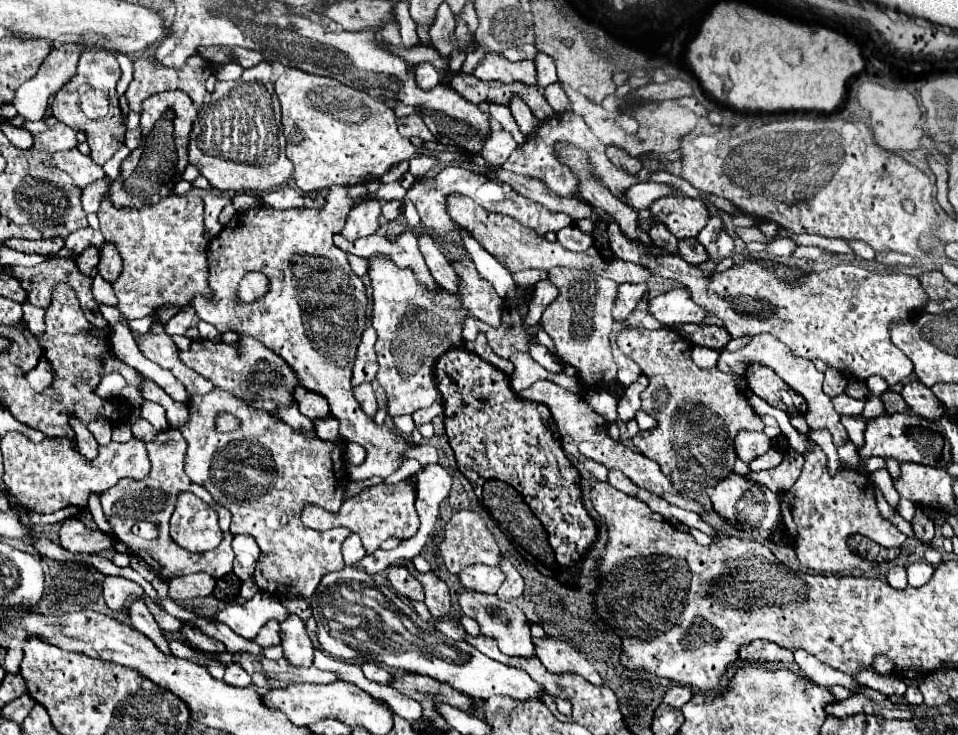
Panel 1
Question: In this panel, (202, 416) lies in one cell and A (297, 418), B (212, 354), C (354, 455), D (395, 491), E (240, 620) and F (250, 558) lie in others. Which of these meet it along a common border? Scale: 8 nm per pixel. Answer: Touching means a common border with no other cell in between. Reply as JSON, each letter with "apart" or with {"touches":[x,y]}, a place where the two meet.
{"A":{"touches":[290,425]},"B":{"touches":[244,400]},"C":{"touches":[344,454]},"D":{"touches":[325,510]},"E":{"touches":[270,592]},"F":{"touches":[257,546]}}

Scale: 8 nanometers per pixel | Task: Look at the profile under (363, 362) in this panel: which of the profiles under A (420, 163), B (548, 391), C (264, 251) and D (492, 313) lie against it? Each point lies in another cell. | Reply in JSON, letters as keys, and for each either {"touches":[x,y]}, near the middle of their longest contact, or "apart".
{"A":"apart","B":"apart","C":{"touches":[355,357]},"D":{"touches":[374,350]}}

